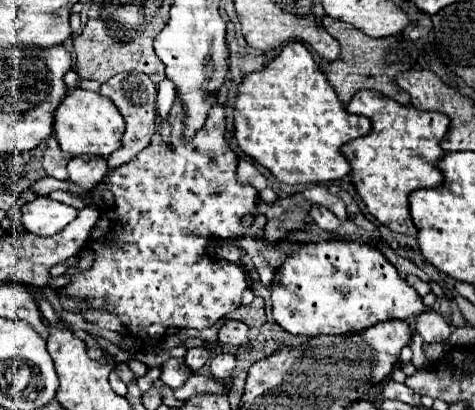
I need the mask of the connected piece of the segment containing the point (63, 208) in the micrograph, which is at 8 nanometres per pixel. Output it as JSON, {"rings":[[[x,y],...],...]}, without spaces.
{"rings":[[[48,196],[36,198],[22,206],[22,222],[30,234],[54,236],[78,216],[78,210],[56,202]]]}

